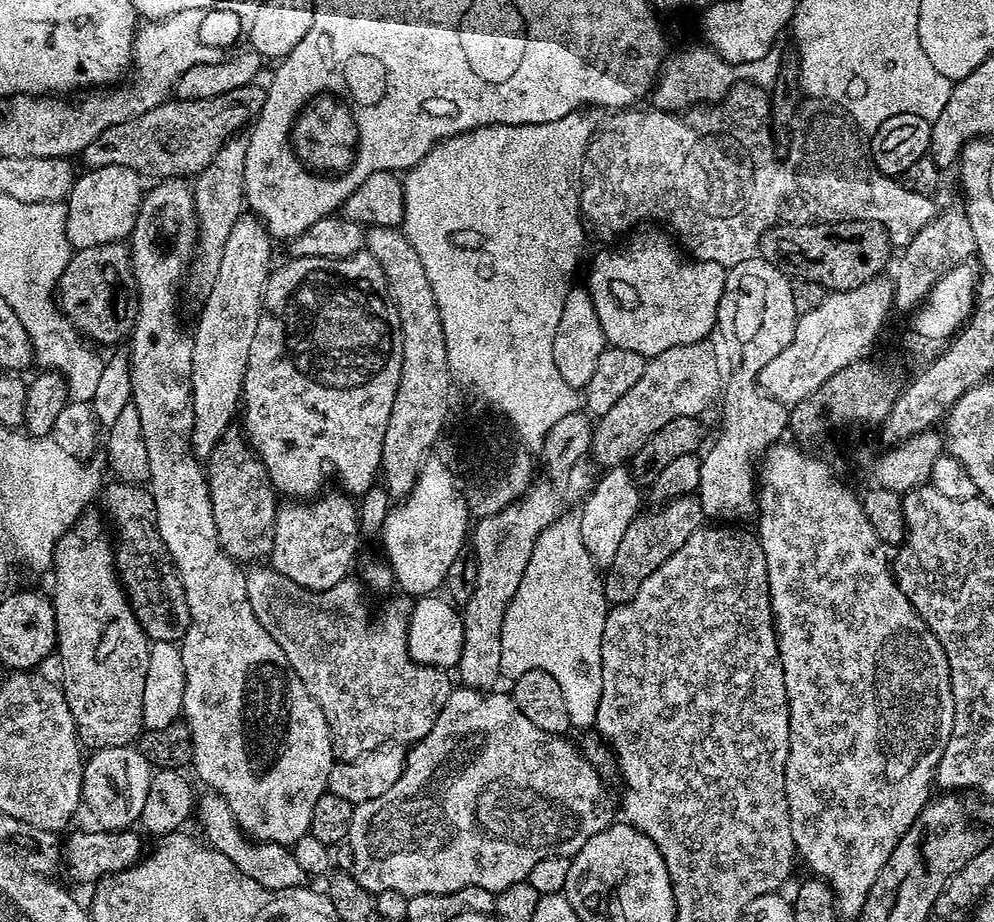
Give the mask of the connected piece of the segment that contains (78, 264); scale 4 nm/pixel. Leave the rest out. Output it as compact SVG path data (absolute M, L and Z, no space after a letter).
M124 242L97 244L94 248L73 251L68 258L66 270L62 270L58 285L58 307L64 319L76 329L81 337L89 336L100 344L116 344L127 337L133 329L137 314L137 294L133 285L131 254Z

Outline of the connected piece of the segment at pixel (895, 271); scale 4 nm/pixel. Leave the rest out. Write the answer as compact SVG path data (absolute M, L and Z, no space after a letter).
M958 202L937 211L936 217L919 229L906 245L896 266L889 265L886 270L893 285L893 307L898 312L911 313L931 291L934 283L948 271L957 266L975 267L978 262L969 218Z

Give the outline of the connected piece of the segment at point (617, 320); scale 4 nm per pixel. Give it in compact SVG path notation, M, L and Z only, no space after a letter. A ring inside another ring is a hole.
M656 226L641 227L624 240L629 239L625 244L617 243L616 252L598 253L588 272L586 291L592 298L592 306L596 309L596 317L604 330L607 343L622 351L636 352L643 358L657 356L662 354L662 350L670 350L674 346L699 344L708 335L711 337L716 327L718 302L724 289L726 269L723 264L680 260L681 253L677 245L670 236L668 241L667 235L667 231Z

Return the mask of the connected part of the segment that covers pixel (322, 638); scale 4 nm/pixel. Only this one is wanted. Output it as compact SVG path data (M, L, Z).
M271 566L249 571L247 577L250 606L258 622L262 622L278 646L284 648L290 666L302 678L310 698L318 702L332 735L333 753L340 760L356 760L384 744L408 746L430 733L454 684L448 681L447 671L417 664L408 653L410 604L407 599L390 601L377 614L376 621L368 624L368 608L364 605L365 589L359 579L343 580L325 592L309 592L290 582L290 578L278 574Z

